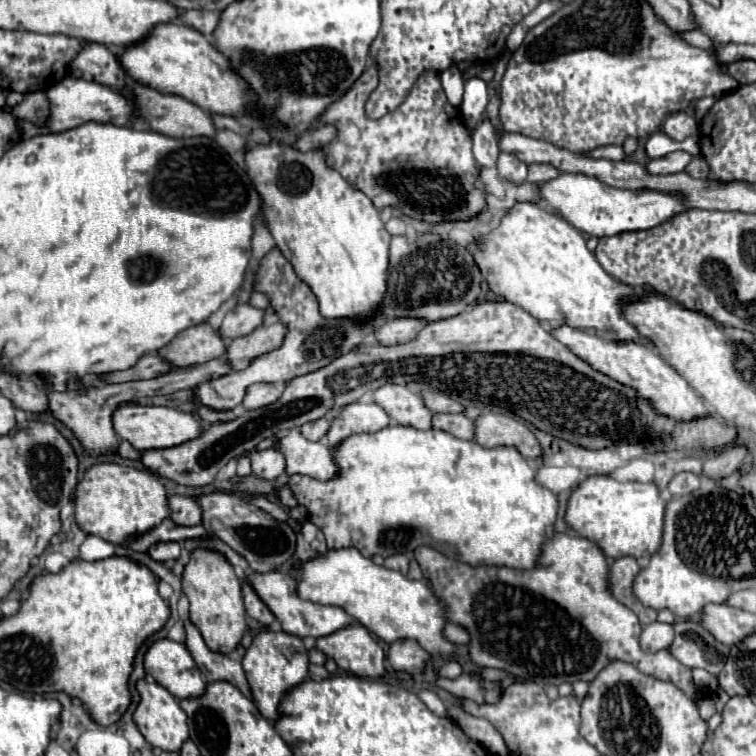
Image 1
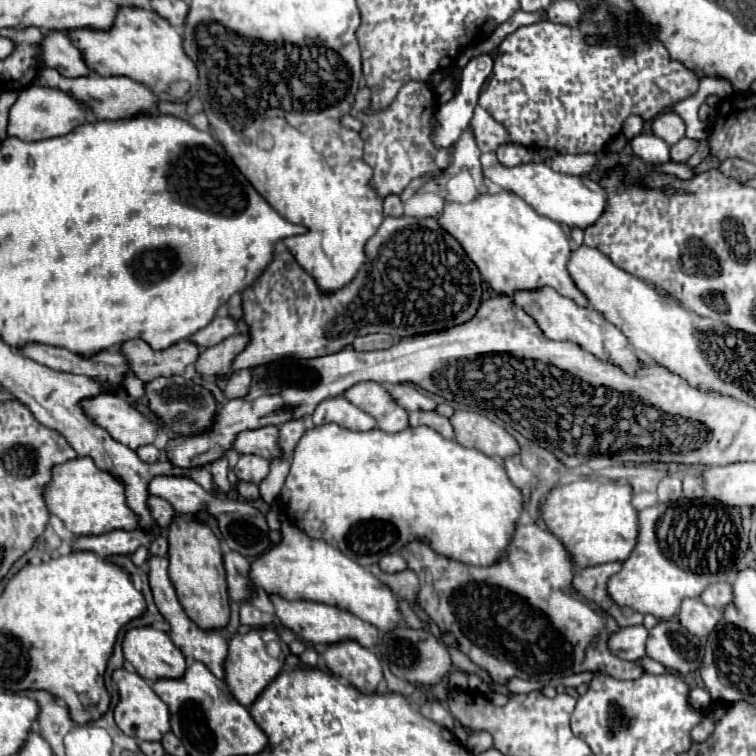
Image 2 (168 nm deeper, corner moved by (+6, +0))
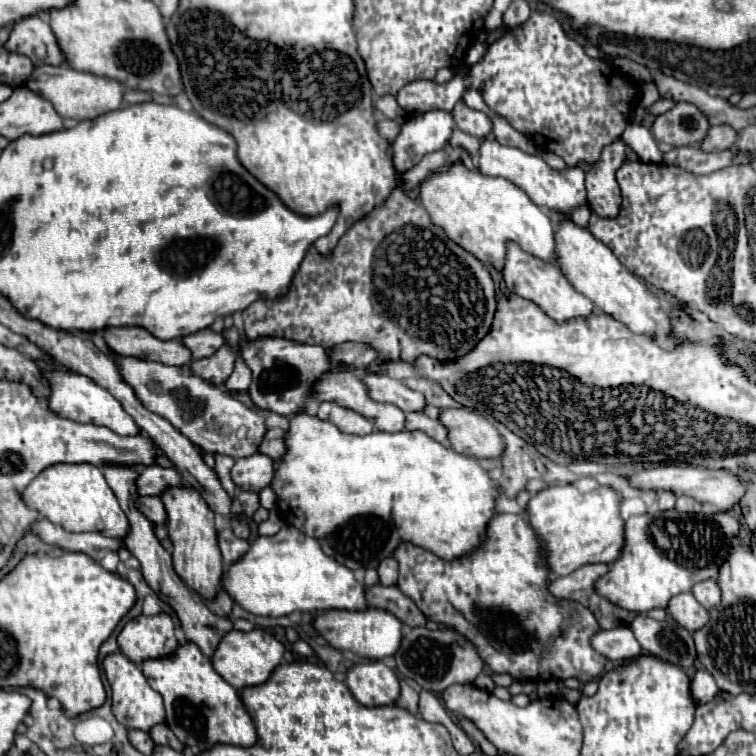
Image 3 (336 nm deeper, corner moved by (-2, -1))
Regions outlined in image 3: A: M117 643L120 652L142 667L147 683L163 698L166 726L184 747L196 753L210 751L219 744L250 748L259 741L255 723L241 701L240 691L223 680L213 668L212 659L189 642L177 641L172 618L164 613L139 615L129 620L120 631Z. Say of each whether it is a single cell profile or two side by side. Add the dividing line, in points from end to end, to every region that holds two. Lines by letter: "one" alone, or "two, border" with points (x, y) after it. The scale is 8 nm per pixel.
A: two, border (182, 643), (173, 653), (165, 657), (147, 659), (142, 666)

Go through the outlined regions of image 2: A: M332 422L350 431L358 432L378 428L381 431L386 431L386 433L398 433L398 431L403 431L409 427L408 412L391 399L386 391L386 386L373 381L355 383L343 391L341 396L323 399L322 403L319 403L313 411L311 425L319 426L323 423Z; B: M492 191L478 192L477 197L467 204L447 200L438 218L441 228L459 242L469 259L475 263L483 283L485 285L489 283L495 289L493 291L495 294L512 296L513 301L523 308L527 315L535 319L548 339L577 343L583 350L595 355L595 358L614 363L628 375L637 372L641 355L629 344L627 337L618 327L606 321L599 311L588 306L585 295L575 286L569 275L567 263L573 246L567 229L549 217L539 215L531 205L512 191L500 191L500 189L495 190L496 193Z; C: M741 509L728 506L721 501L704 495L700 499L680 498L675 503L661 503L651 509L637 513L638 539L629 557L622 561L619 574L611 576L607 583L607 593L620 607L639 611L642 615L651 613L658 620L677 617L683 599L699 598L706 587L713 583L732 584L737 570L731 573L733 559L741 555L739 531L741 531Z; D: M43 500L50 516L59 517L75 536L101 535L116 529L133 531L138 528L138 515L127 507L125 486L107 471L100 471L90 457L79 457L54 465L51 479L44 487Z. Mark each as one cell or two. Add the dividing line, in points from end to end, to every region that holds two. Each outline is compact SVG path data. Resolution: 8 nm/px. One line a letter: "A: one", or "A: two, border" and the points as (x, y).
A: two, border (339, 396), (346, 398), (364, 410), (374, 420), (376, 427)
B: two, border (512, 296), (520, 289), (547, 285), (572, 298), (579, 305), (587, 306)
C: one
D: one

